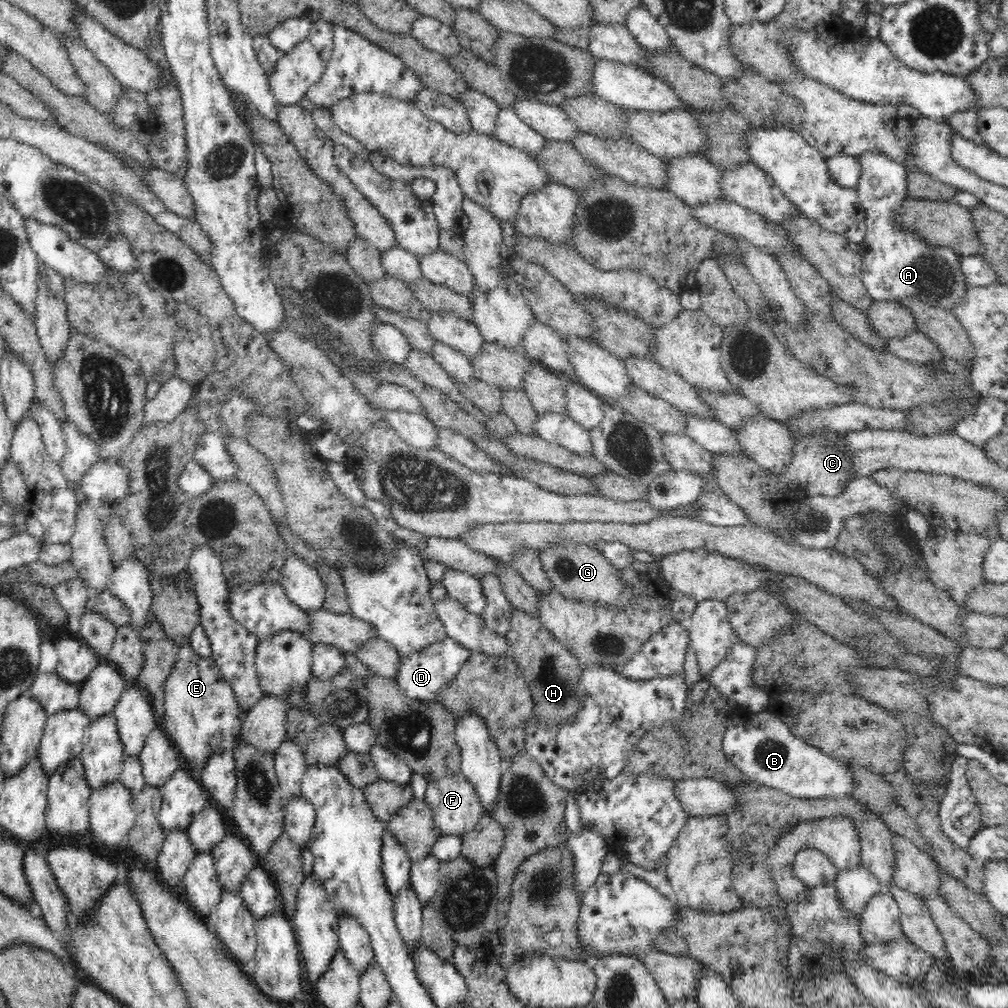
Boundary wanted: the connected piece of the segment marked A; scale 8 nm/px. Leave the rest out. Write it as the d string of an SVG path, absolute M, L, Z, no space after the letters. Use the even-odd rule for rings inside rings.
M865 153L858 157L861 163L862 175L859 184L856 186L861 208L865 211L867 232L861 242L861 280L868 295L874 301L894 300L900 301L904 298L917 298L920 302L952 311L956 306L964 304L966 290L970 287L966 283L959 254L948 247L936 247L926 243L922 237L918 237L914 231L900 229L896 223L897 211L909 200L908 195L908 174L903 165L894 160L880 155L880 153Z

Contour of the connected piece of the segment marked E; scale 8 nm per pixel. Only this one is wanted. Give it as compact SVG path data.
M189 644L178 647L178 660L164 683L165 699L163 729L175 750L190 766L190 774L198 778L205 762L218 750L232 751L241 732L239 714L242 712L233 687L221 674L216 661L194 653Z

